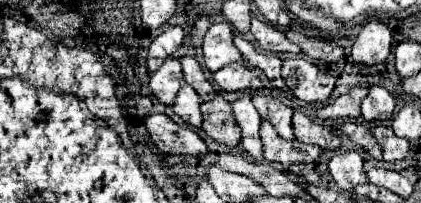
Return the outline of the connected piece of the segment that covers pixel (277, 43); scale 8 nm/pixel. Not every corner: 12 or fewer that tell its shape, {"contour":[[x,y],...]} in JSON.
{"contour":[[251,19],[251,33],[265,51],[301,49],[277,27]]}

